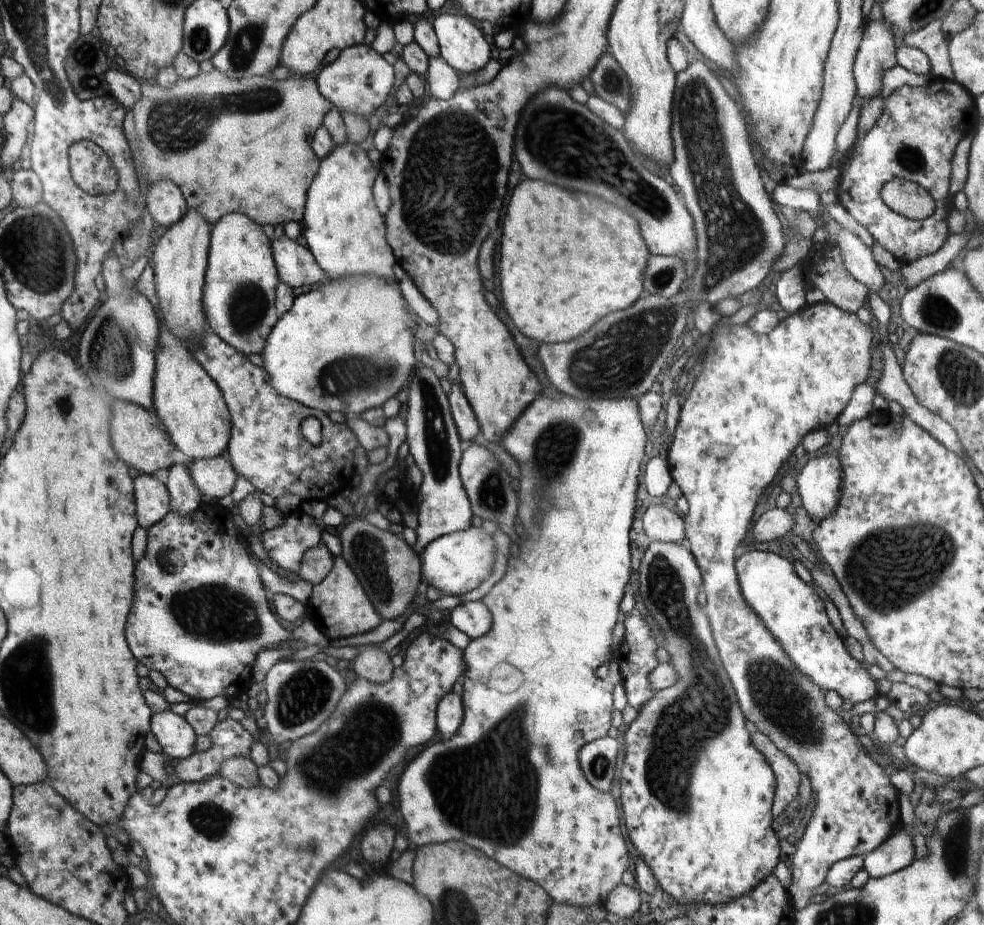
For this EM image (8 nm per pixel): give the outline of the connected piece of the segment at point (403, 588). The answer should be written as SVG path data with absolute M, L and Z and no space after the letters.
M366 517L352 520L340 535L342 558L354 572L366 597L378 610L380 618L392 621L400 617L409 608L422 581L420 576L420 557L401 535L380 530L369 524Z

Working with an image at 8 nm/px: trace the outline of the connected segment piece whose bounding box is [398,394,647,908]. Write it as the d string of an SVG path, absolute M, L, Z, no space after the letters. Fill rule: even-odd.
M543 394L538 399L535 399L534 402L532 402L532 404L530 404L522 414L520 414L520 418L512 424L512 428L502 436L502 440L499 444L519 463L521 471L521 476L519 477L520 489L516 494L516 498L518 498L516 520L518 520L520 524L524 524L524 526L534 526L534 528L544 526L544 528L542 528L540 536L536 536L536 538L532 536L530 540L524 542L524 546L522 546L522 560L516 560L516 558L512 558L510 555L510 558L508 558L506 574L502 577L502 580L494 584L494 586L490 588L490 592L481 599L481 602L490 610L493 622L491 630L487 634L484 634L481 638L472 639L469 646L466 646L466 649L463 651L464 666L466 666L466 672L464 672L462 676L462 680L464 681L464 692L461 695L464 715L462 725L458 728L458 732L456 732L452 738L448 738L448 740L443 739L440 740L440 742L434 742L434 744L430 744L426 750L422 750L416 758L408 762L408 766L404 768L404 772L402 772L400 778L398 778L398 798L400 798L400 808L402 808L401 811L408 828L408 833L405 836L408 838L410 848L426 846L426 844L442 844L442 842L464 842L471 848L478 850L479 853L483 853L488 859L498 862L498 865L509 869L514 874L529 879L535 884L538 884L538 886L540 886L542 890L552 898L554 903L570 904L570 906L578 906L578 908L588 908L588 906L596 906L596 908L603 907L606 903L606 898L608 898L608 894L610 894L616 886L621 884L622 875L629 868L628 846L626 846L626 840L624 840L622 830L620 830L621 819L617 811L618 806L610 793L606 794L606 792L598 792L594 786L590 786L590 784L586 782L586 778L584 778L584 774L582 774L582 770L580 770L580 764L578 764L578 750L580 750L588 740L596 740L596 738L600 738L600 736L604 736L604 734L607 735L612 726L612 713L615 710L613 706L614 686L612 682L608 681L608 679L600 680L600 678L596 676L596 668L598 668L600 664L604 664L604 662L609 663L611 660L615 659L614 653L610 652L610 646L612 646L612 630L614 630L614 626L616 626L620 620L618 614L618 610L620 610L620 600L622 600L622 596L624 596L624 588L626 588L626 584L630 582L630 580L628 580L628 578L630 578L630 526L632 526L632 518L634 518L634 512L636 512L636 493L639 486L638 476L640 475L641 470L640 464L642 464L645 454L646 442L647 434L644 432L640 412L638 412L638 406L635 400L630 398L618 398L618 400L579 400L578 398L571 397L562 398L562 400L553 400L547 398ZM500 684L520 684L520 688L518 688L516 692L512 692L512 694L504 694L506 690L500 690L500 688L504 688L504 686L500 686Z

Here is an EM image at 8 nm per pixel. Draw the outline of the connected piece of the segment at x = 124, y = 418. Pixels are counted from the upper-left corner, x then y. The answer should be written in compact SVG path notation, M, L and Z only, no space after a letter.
M114 400L114 418L110 422L110 430L114 430L114 446L118 446L118 454L126 458L128 467L135 468L140 474L153 475L156 470L170 470L188 460L175 449L153 410L146 410L130 402Z

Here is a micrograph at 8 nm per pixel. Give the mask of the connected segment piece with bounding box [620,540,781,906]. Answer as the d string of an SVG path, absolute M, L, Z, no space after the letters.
M652 541L648 550L646 550L646 554L644 554L644 558L642 558L638 576L640 576L640 588L638 588L640 598L650 612L646 616L652 622L655 632L661 640L662 647L670 654L670 662L674 666L676 674L678 674L678 680L670 688L654 691L654 696L646 702L646 706L640 708L638 718L626 730L624 738L626 740L624 752L626 754L624 754L624 764L622 764L622 788L620 788L626 832L628 832L632 844L636 847L644 862L648 864L648 868L654 874L654 878L662 887L664 894L667 894L670 899L673 898L673 901L679 906L682 906L682 904L684 906L696 906L698 902L712 904L712 906L722 906L730 900L736 900L744 894L748 894L752 888L756 888L764 878L774 874L774 869L780 862L780 840L776 838L775 831L772 828L774 818L771 812L776 790L775 777L766 758L751 744L751 736L746 730L746 716L740 710L734 686L732 686L732 682L730 682L730 678L728 678L728 674L722 665L705 610L698 604L697 597L702 591L702 574L694 554L687 548L686 543Z

